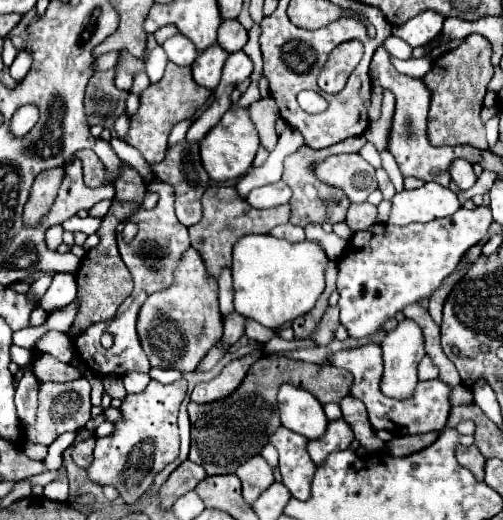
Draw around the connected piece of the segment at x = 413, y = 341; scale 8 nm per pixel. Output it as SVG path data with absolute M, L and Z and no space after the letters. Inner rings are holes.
M404 319L396 325L396 329L388 331L386 337L382 339L382 353L384 353L384 377L382 377L382 393L394 399L400 397L410 397L410 393L414 393L414 385L418 383L418 375L416 375L416 367L418 361L426 355L424 351L424 335L418 323L414 323L412 319Z

